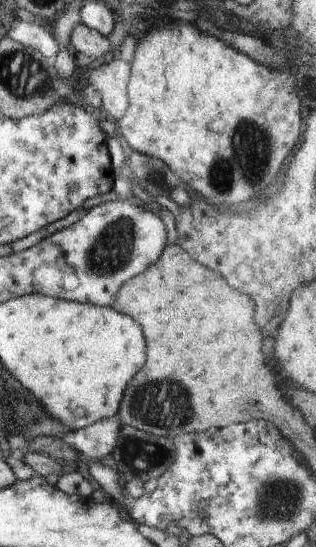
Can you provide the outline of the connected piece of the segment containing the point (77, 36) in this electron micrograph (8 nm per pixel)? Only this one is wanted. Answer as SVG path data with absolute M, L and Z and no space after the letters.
M82 24L71 27L70 49L74 54L86 55L91 60L106 56L108 52L115 53L108 37Z

